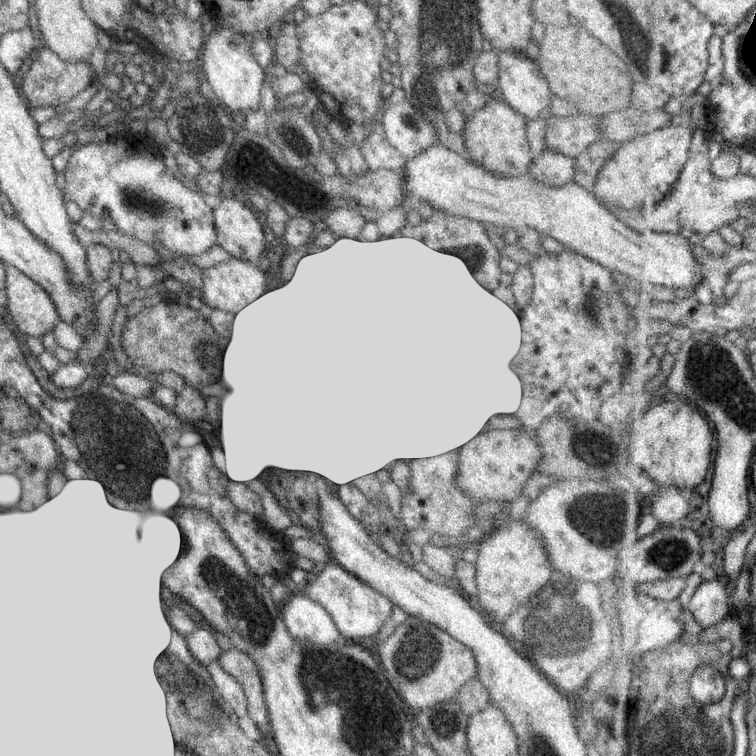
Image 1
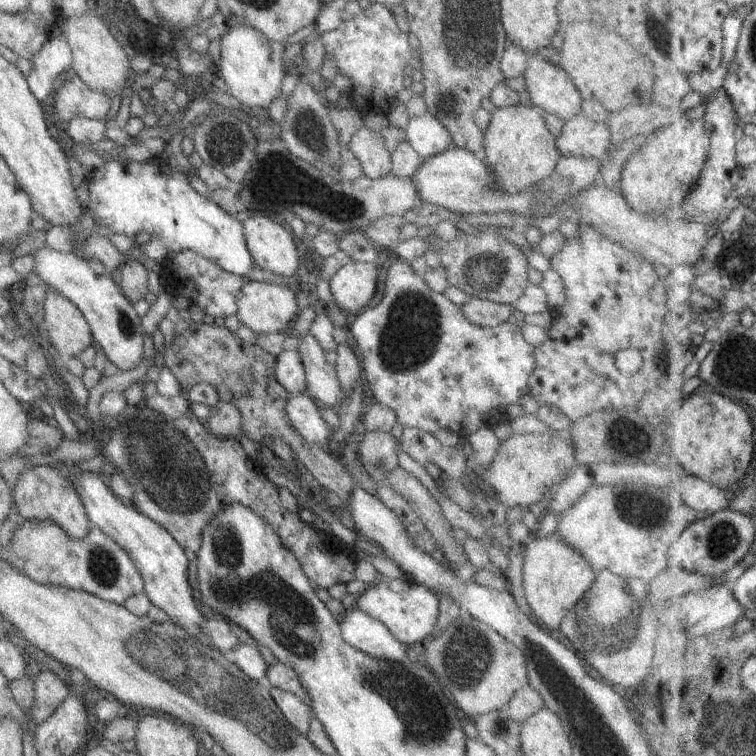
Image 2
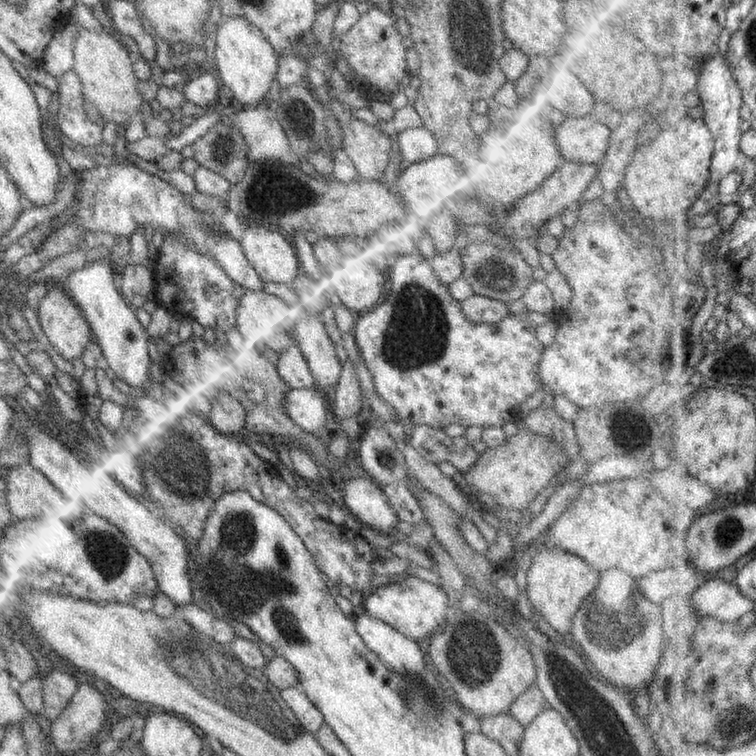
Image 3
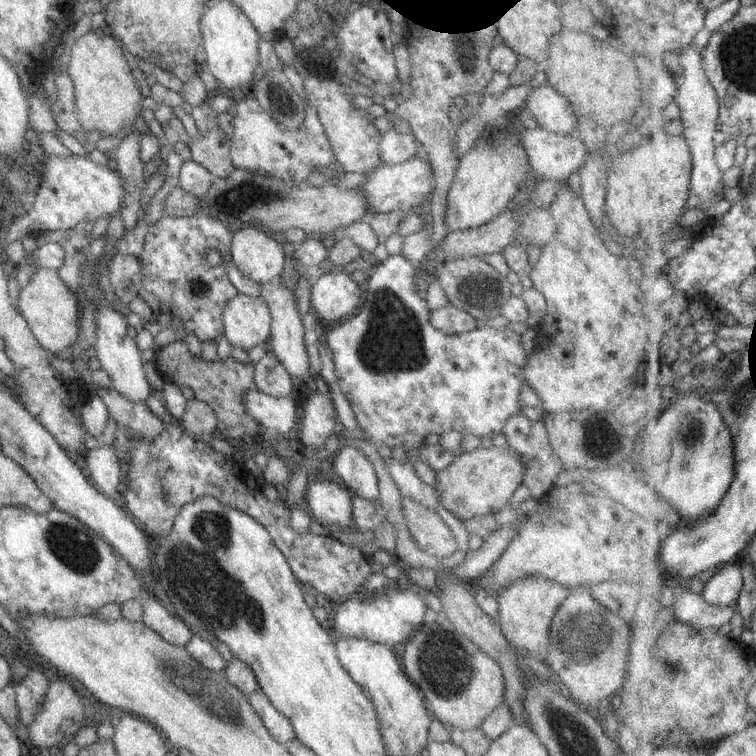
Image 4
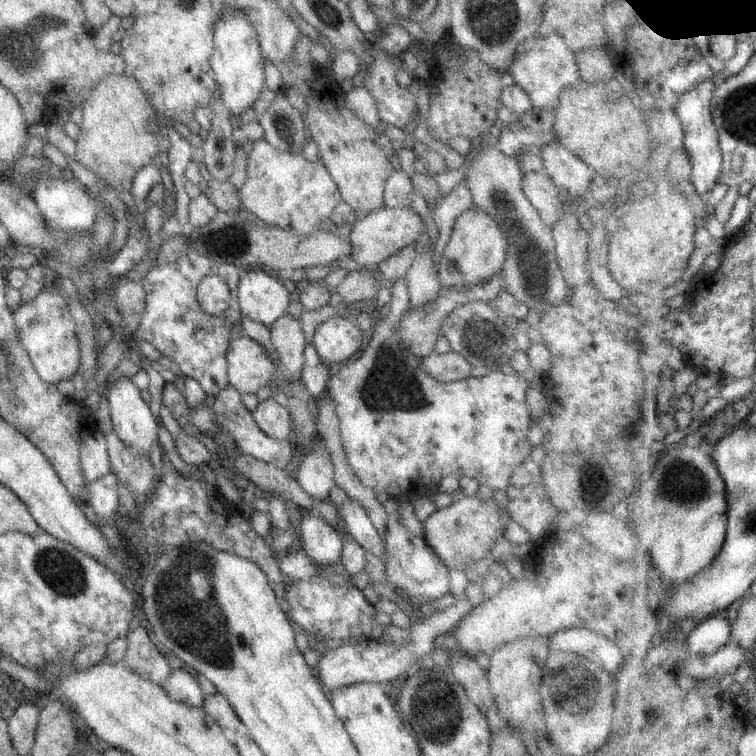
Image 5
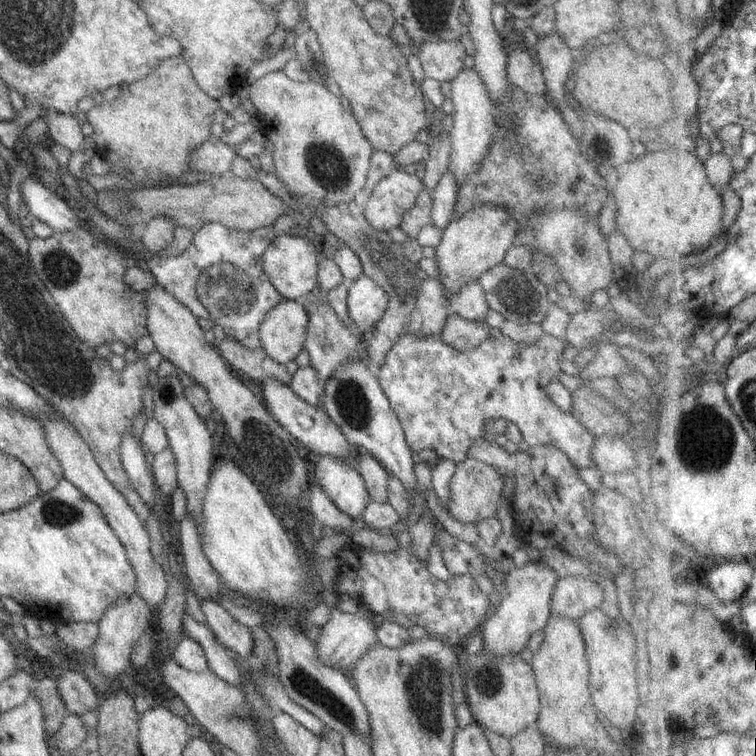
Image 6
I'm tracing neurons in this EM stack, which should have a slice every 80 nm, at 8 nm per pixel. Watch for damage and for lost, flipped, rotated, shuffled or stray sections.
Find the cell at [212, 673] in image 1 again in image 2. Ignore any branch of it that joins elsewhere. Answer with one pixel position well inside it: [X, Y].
[296, 713]

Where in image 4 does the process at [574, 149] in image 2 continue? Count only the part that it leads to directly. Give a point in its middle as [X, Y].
[550, 156]

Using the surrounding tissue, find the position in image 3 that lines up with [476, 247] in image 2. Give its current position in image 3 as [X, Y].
[481, 243]

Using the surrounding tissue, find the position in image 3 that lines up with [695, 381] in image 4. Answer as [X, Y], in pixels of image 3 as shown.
[723, 369]

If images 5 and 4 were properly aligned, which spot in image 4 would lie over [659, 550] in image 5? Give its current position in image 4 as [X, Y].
[667, 498]

